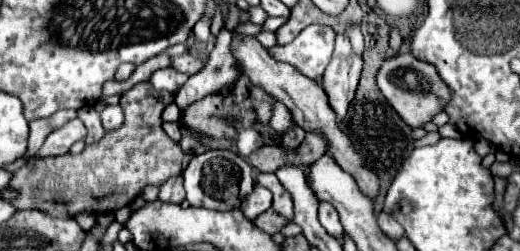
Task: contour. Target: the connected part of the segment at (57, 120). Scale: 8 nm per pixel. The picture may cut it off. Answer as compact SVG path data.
M65 109L65 111L57 111L55 115L51 115L51 117L47 117L47 119L31 121L31 123L29 123L29 125L31 125L31 135L29 135L29 151L27 151L27 155L35 155L37 149L41 149L45 137L47 137L51 131L59 129L61 125L65 125L67 121L71 121L71 119L75 119L75 117L77 117L77 111Z

